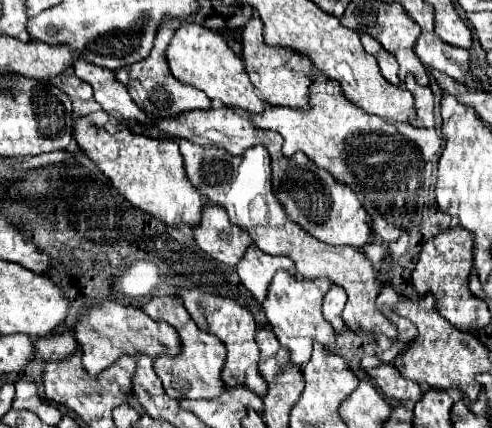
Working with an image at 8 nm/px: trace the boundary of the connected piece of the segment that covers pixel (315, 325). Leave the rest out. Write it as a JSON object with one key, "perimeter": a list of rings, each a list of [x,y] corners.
{"perimeter":[[[280,272],[272,278],[272,284],[262,308],[270,326],[274,328],[278,342],[290,352],[290,362],[296,366],[306,364],[310,360],[314,342],[330,348],[336,340],[334,328],[330,328],[330,324],[322,316],[322,300],[326,296],[326,290],[330,288],[332,288],[332,282],[328,278],[304,280],[304,278],[288,276],[286,272]]]}

